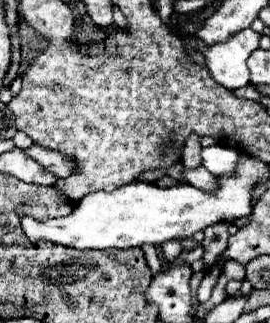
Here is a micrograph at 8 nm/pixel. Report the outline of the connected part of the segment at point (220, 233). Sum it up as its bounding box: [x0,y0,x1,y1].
[202,223,230,267]

